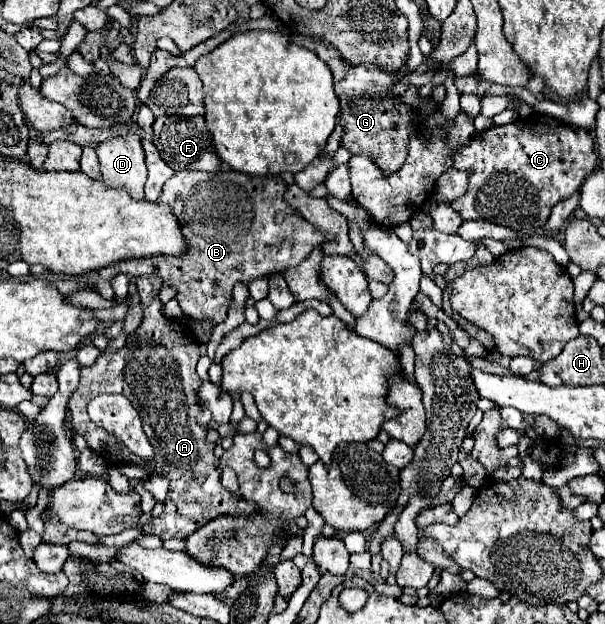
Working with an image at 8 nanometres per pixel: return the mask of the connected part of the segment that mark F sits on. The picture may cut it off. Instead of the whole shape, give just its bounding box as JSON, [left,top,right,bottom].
[152,115,220,171]

